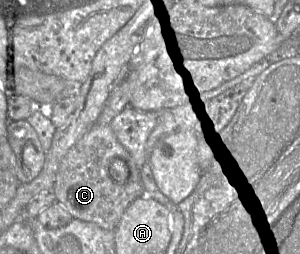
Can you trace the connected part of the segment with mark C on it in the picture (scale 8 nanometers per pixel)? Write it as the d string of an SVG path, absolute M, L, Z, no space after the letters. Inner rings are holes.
M100 123L93 125L61 160L52 192L55 201L61 204L74 219L94 223L106 230L115 230L131 202L145 195L141 169L119 142L111 126ZM117 157L123 159L129 167L129 176L124 183L116 183L109 174L110 162Z

